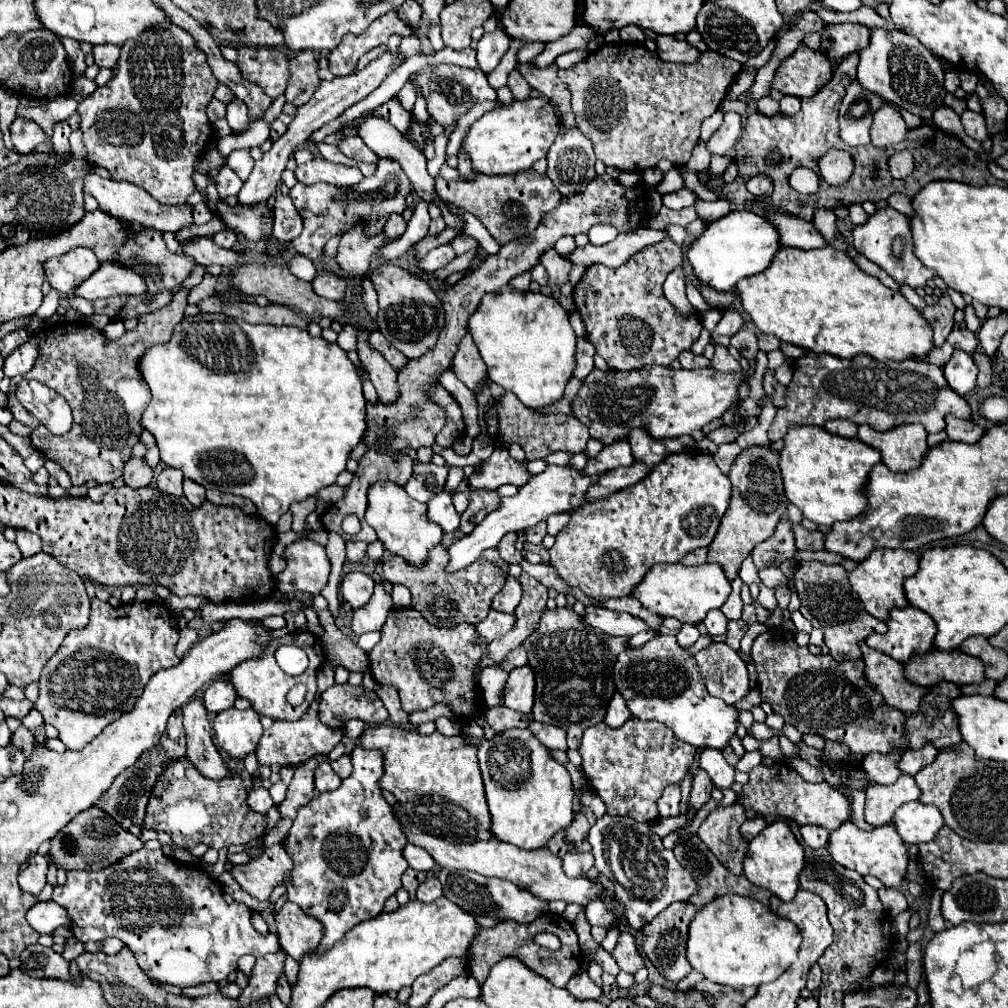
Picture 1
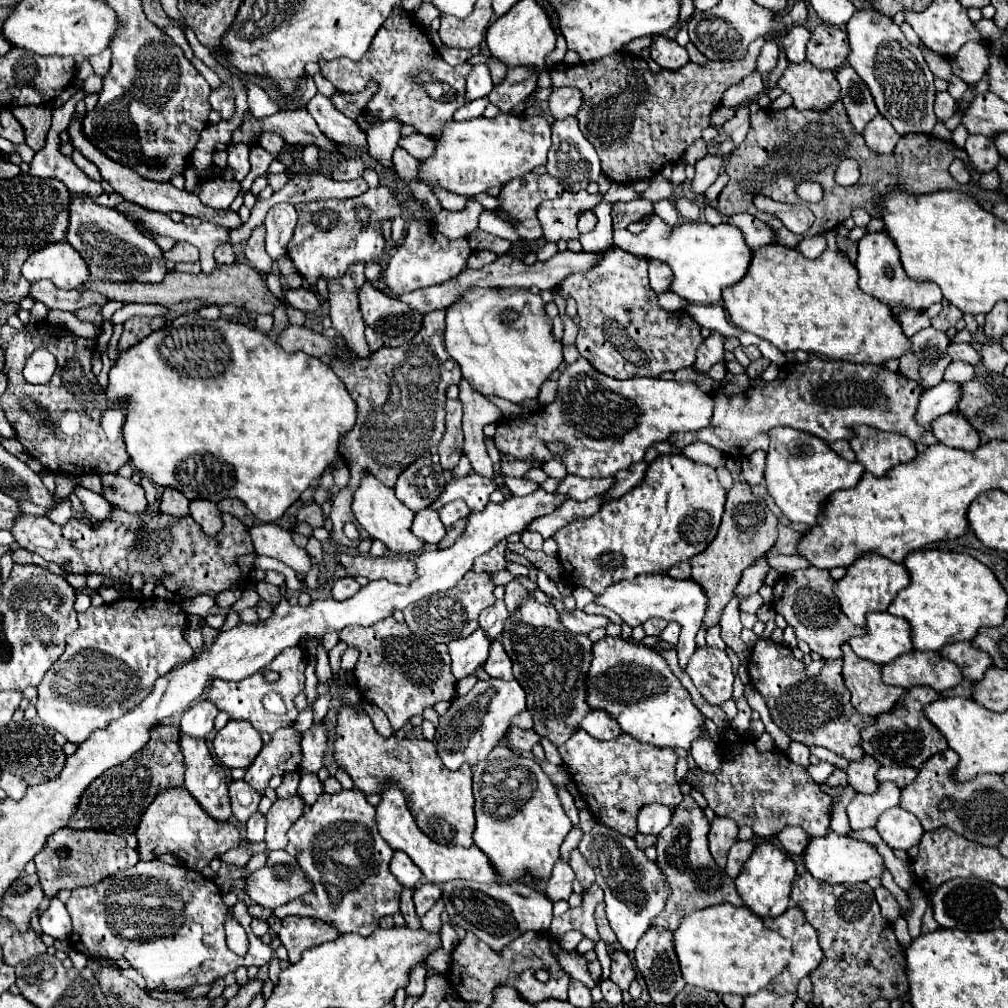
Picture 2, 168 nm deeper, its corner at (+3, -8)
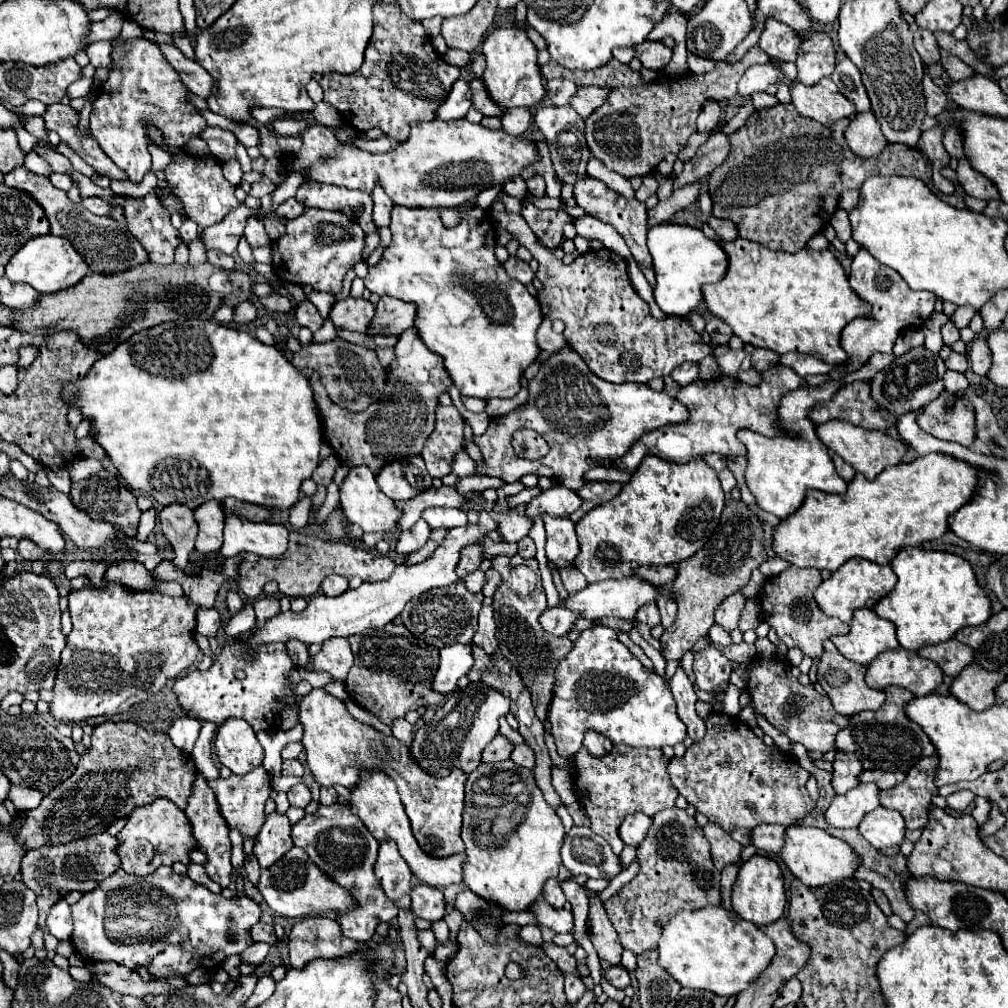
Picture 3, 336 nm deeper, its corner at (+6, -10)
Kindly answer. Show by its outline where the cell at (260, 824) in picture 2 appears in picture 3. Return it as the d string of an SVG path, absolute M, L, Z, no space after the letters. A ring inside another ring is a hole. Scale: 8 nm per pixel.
M247 854L245 856L245 874L247 874L247 880L257 886L257 880L259 880L259 862L257 862L257 856L255 854Z

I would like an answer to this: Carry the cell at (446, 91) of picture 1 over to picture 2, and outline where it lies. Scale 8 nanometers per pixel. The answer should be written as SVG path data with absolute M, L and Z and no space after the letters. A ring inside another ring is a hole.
M394 6L392 16L388 16L388 20L380 26L380 32L374 36L372 40L372 48L364 54L362 60L352 62L352 60L332 60L332 62L318 62L320 64L320 72L326 80L330 80L338 92L346 92L346 94L354 94L354 90L364 90L368 86L368 82L376 82L378 84L378 92L374 94L374 98L368 100L366 104L366 114L386 122L386 120L400 120L402 124L410 124L414 126L416 132L436 138L436 132L440 132L440 128L452 118L452 114L464 106L464 84L466 84L466 76L470 72L470 64L460 64L460 66L450 66L448 62L444 62L444 58L440 56L440 52L436 50L436 46L430 42L428 32L424 30L424 26L416 20L414 14L402 10L400 6Z

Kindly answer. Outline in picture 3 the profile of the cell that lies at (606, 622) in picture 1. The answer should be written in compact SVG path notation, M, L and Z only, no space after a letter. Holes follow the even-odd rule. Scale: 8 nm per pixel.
M549 608L543 612L543 616L539 618L541 626L555 636L567 636L573 628L573 624L577 622L577 614L573 614L567 608Z

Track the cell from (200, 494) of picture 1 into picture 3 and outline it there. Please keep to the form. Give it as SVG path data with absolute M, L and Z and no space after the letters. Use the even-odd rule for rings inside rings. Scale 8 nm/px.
M209 500L193 512L199 526L195 550L199 554L209 554L209 552L219 550L223 544L223 528L225 528L225 514L223 514L221 502Z

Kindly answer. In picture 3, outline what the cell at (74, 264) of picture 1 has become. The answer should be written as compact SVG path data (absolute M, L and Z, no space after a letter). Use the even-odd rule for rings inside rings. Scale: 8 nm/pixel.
M39 236L29 240L21 250L11 258L11 262L5 266L5 276L13 282L25 282L31 284L35 290L43 294L53 294L59 290L65 290L73 284L77 284L87 274L85 260L75 252L75 248L57 236Z

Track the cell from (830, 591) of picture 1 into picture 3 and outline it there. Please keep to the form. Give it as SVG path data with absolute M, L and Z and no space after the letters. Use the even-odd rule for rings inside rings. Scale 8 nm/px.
M787 568L775 578L769 578L761 590L761 606L763 606L763 620L777 630L779 640L783 640L789 648L797 646L803 650L805 656L819 658L823 654L823 642L837 634L847 634L849 624L843 624L837 618L823 614L813 598L813 590L823 582L821 574L815 568Z

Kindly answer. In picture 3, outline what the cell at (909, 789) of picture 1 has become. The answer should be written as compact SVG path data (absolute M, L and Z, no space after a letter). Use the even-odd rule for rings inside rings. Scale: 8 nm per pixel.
M859 784L847 794L837 796L825 810L825 818L835 828L857 828L861 818L879 808L879 788L873 784Z

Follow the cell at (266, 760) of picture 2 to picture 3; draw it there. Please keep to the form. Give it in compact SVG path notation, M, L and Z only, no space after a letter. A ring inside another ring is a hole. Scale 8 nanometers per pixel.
M257 766L257 770L251 770L245 776L231 776L227 780L219 778L219 780L209 780L209 786L215 790L217 794L217 802L219 802L219 810L225 818L225 822L229 824L229 828L237 828L241 830L243 836L257 836L259 828L265 822L265 800L269 798L271 792L271 776L265 770L265 766Z

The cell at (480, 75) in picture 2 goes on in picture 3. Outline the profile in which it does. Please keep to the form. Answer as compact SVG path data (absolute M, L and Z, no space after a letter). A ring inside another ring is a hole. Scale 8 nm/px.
M461 78L453 84L449 98L445 100L443 106L439 106L435 116L441 120L461 120L471 106L473 104L469 102L469 82Z

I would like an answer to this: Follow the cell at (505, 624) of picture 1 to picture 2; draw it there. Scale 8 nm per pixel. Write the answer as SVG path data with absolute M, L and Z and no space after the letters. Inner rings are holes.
M480 628L472 632L468 638L452 640L448 644L448 652L452 658L452 676L456 680L470 676L476 668L482 666L482 662L486 662L488 650L490 650L490 642Z

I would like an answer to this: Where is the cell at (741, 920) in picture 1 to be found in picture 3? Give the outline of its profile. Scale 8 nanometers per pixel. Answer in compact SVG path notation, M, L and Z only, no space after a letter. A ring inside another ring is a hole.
M707 906L701 910L683 910L675 914L673 922L665 926L659 940L659 964L665 966L665 970L673 974L673 978L681 986L709 990L725 998L737 996L745 988L749 988L751 982L755 982L763 974L765 966L769 966L769 962L773 960L773 954L775 954L773 940L765 932L761 932L753 922L739 918L733 910L725 910L721 906Z

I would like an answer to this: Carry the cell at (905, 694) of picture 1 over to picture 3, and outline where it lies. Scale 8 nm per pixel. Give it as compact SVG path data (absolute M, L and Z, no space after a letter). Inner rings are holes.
M825 640L825 654L819 660L819 668L817 668L817 680L821 682L821 686L825 688L827 696L831 698L835 710L843 716L853 716L857 712L863 710L879 710L881 704L885 702L885 692L883 690L873 690L865 684L865 674L867 668L863 664L855 664L851 660L847 660L835 646L831 640Z

